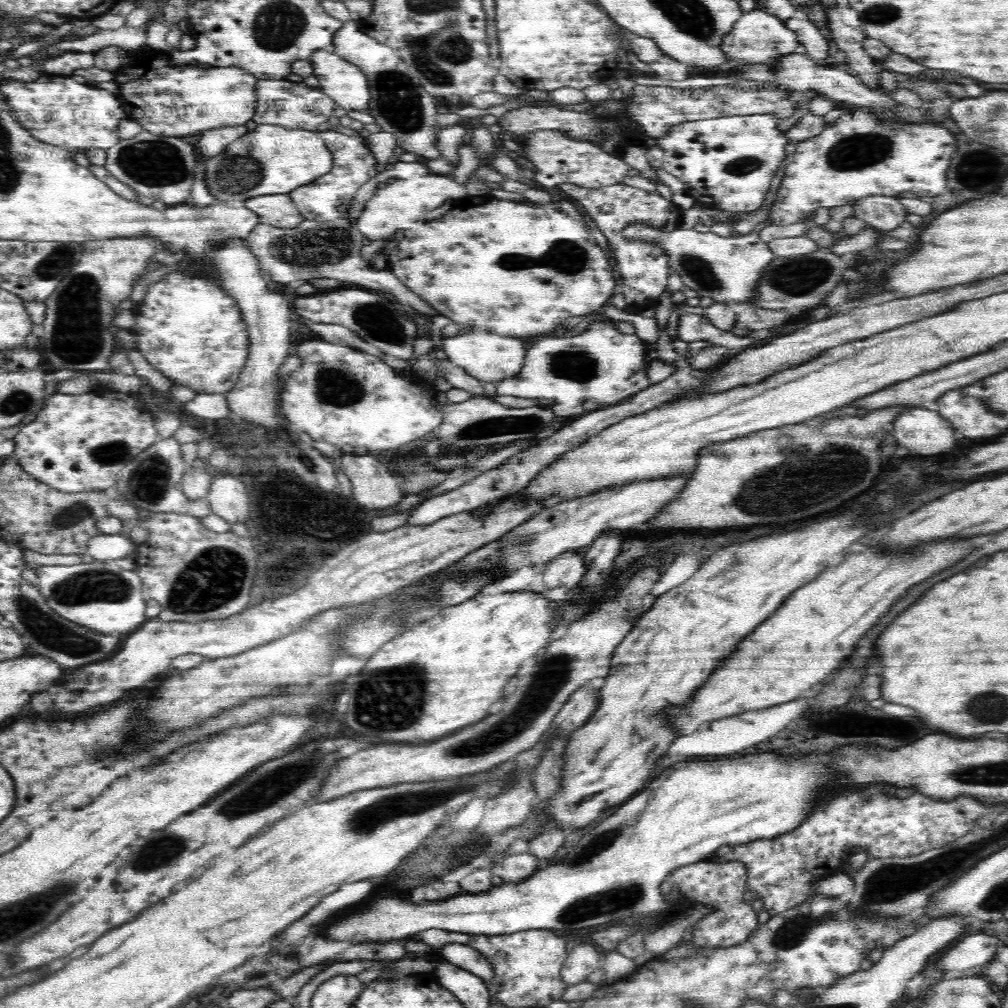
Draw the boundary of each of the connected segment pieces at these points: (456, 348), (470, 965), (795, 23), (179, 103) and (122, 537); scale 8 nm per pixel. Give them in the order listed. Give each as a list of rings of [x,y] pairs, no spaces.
[[[480,330],[444,338],[442,350],[448,354],[452,362],[462,366],[470,376],[476,376],[478,380],[484,380],[484,382],[498,382],[498,380],[516,376],[524,366],[524,356],[526,356],[526,350],[522,348],[522,342],[518,338],[498,336],[494,332],[480,332]]]
[[[464,943],[445,944],[440,949],[440,958],[460,969],[468,971],[476,977],[482,977],[486,986],[491,983],[494,971],[490,961],[475,948]]]
[[[798,15],[785,21],[785,25],[795,32],[799,44],[806,48],[810,58],[818,63],[823,63],[826,60],[828,40],[820,34],[810,19]]]
[[[149,47],[150,52],[130,59],[116,70],[116,82],[122,98],[122,106],[126,117],[142,124],[144,131],[155,135],[183,137],[199,134],[214,127],[231,127],[238,124],[250,124],[256,110],[256,82],[259,78],[238,67],[189,67],[189,65],[172,66],[167,53]]]
[[[104,534],[88,540],[87,552],[95,560],[108,561],[134,555],[137,543],[132,542],[125,534]]]

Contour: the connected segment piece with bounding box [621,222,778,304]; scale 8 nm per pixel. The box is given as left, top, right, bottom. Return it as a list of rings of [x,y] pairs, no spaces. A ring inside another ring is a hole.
[[[635,222],[621,230],[621,236],[628,240],[643,240],[657,244],[668,257],[669,267],[677,272],[684,284],[696,290],[697,296],[713,298],[720,303],[748,303],[754,289],[758,286],[758,278],[763,270],[774,260],[776,254],[764,242],[758,231],[749,235],[733,234],[722,237],[710,232],[696,232],[694,229],[678,227],[673,231],[652,227],[648,223]]]

